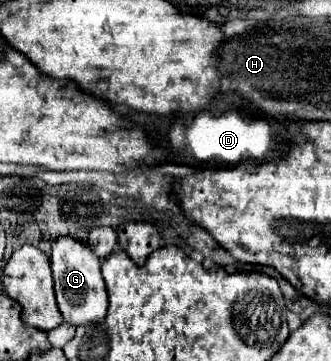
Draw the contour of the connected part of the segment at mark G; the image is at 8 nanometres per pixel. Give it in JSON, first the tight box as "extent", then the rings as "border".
{"extent":[51,235,107,325],"border":[[[61,235],[55,237],[51,247],[51,267],[53,267],[53,279],[55,279],[55,295],[57,305],[65,321],[71,325],[85,325],[101,321],[107,313],[107,291],[105,281],[101,277],[101,263],[91,249],[87,249],[87,243]]]}

